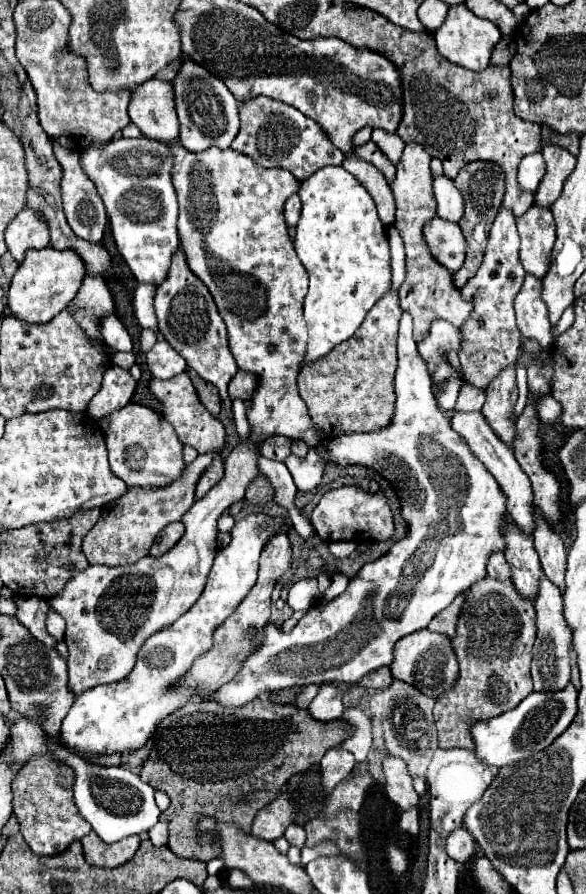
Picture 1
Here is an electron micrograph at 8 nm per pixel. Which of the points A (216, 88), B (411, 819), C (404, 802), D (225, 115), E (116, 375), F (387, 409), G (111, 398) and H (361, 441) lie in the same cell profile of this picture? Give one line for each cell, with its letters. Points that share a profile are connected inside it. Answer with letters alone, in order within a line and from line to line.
A D
B
C
E G
F
H

